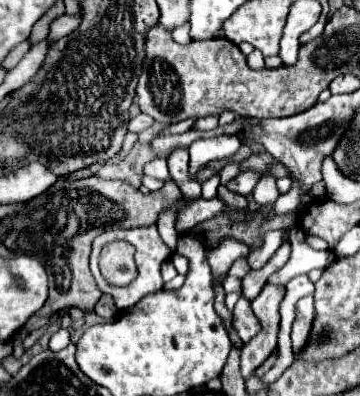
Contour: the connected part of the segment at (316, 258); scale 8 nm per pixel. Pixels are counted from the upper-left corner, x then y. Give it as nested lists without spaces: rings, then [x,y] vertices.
[[[297,227],[291,229],[289,233],[289,241],[291,241],[291,259],[287,261],[287,265],[273,273],[269,277],[271,285],[287,285],[295,275],[299,273],[309,273],[311,269],[319,269],[319,267],[329,267],[335,261],[335,255],[331,251],[315,251],[311,249],[305,241],[303,241],[305,233]]]

